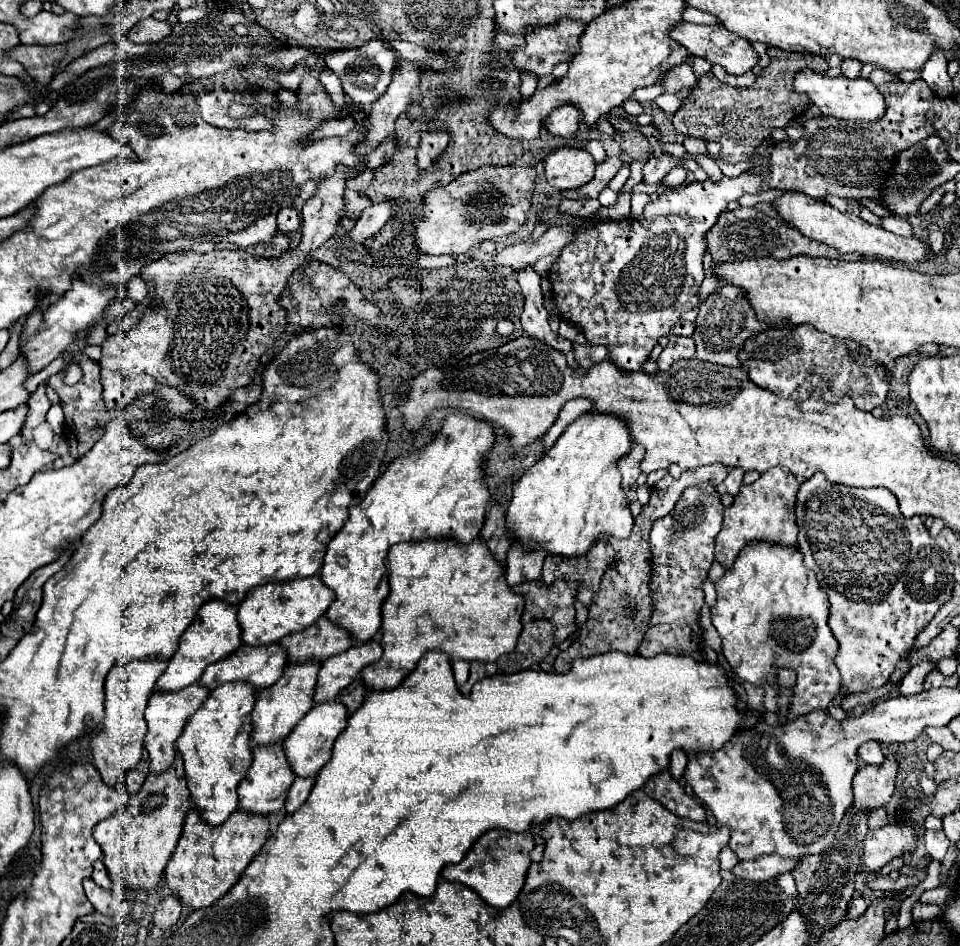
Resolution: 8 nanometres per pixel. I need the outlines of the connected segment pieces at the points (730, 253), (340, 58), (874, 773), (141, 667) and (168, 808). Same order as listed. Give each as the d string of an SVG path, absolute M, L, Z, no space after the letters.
M736 208L732 212L722 212L714 228L706 234L706 244L716 262L726 260L746 260L746 258L794 258L794 256L807 255L812 258L824 257L837 260L858 261L862 256L858 253L841 255L836 249L826 246L814 240L808 240L798 230L784 226L776 218L770 218L768 214L756 210L756 208Z
M370 40L358 50L328 52L324 56L324 62L342 80L344 94L348 94L356 104L368 106L368 104L376 102L386 92L386 88L388 88L388 84L392 80L392 70L394 70L396 56L398 54L392 48L388 48L388 42L384 42L384 40Z
M888 756L878 766L866 766L854 776L854 806L868 808L870 812L884 806L894 794L894 780L898 774L898 762Z
M144 660L144 662L130 662L130 664L120 664L114 666L106 678L106 718L104 718L104 732L108 736L108 742L120 746L120 756L113 758L110 749L110 758L118 770L118 780L124 778L124 772L132 770L144 752L144 736L148 732L146 720L144 720L144 710L148 704L148 696L156 686L158 676L166 670L166 662L162 660Z
M176 752L176 758L166 772L150 772L142 788L134 796L130 796L130 802L124 808L94 826L92 836L102 848L102 862L112 870L114 880L122 880L130 890L154 892L178 844L182 824L190 808L190 790L186 786L182 758Z

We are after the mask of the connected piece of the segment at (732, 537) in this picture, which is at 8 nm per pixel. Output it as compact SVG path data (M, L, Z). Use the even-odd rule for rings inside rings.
M772 468L766 474L762 474L754 484L742 486L740 492L734 496L734 504L724 508L724 526L720 534L716 536L716 550L714 556L716 560L724 566L730 568L734 564L734 558L738 552L750 544L752 540L768 540L768 542L778 542L778 544L790 544L798 546L796 534L796 514L794 514L794 502L796 502L796 492L798 492L798 480L794 474L786 472L784 468Z

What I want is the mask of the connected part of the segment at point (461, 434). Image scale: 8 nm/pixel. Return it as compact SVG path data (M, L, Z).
M448 414L436 438L430 440L428 446L414 448L412 452L396 458L384 470L384 474L372 484L362 504L350 508L348 522L338 530L338 534L328 544L324 566L320 572L322 582L336 592L336 600L330 604L326 612L326 616L334 624L348 630L350 636L358 638L358 642L368 642L380 630L382 602L390 594L386 556L392 544L428 538L454 538L458 542L468 544L480 534L490 498L488 486L484 482L484 456L492 450L494 440L496 434L488 422L476 420L466 414Z

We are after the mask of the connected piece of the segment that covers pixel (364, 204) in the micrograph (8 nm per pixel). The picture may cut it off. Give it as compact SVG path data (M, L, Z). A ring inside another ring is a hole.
M346 190L346 204L344 204L344 210L342 210L342 216L346 216L346 212L354 212L354 218L358 218L362 214L364 208L368 208L372 202L364 196L358 196L354 190Z

